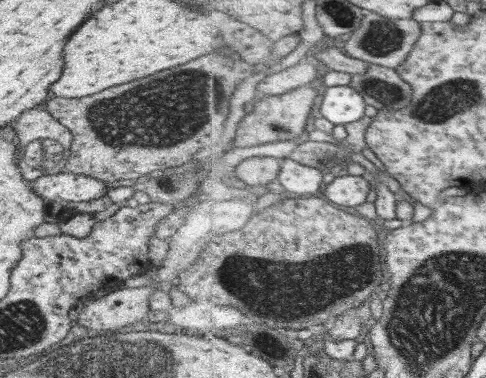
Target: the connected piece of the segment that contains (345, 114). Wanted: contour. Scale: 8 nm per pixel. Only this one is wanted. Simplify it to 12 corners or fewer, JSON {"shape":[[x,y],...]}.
{"shape":[[350,85],[327,87],[320,113],[333,125],[361,120],[366,98]]}

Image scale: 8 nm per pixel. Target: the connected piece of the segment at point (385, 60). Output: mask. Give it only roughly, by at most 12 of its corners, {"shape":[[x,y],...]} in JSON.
{"shape":[[370,11],[343,45],[353,58],[396,69],[420,22]]}

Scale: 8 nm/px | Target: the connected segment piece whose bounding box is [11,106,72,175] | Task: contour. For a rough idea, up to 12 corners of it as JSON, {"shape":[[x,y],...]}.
{"shape":[[42,106],[23,111],[11,127],[17,158],[29,142],[51,138],[63,146],[57,170],[70,153],[71,133]]}

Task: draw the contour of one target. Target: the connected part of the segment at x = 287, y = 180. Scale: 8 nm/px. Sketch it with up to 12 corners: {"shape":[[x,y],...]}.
{"shape":[[287,157],[276,181],[284,192],[317,194],[329,176]]}

